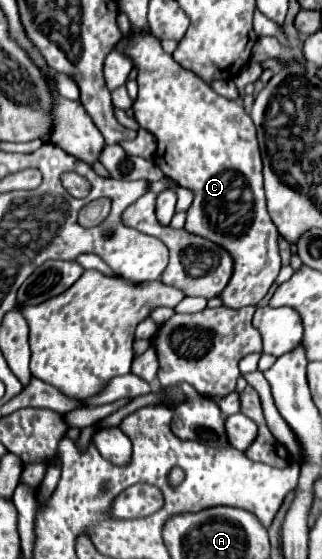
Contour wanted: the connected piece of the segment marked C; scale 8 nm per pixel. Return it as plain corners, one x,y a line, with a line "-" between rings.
132,34
130,44
124,46
124,52
134,60
138,68
138,98
134,100
134,118
140,128
156,136
158,148
154,162
160,166
166,178
172,182
194,190
194,202
188,208
186,230
210,238
212,242
224,246
234,258
234,274
220,294
222,302
228,308
256,306
276,282
280,272
280,254
278,254
278,230
272,224
266,210
266,192
262,184
262,158
260,146
256,140
256,128
240,102
218,96
200,76
180,68
176,60
166,54
160,46
160,40
146,34

